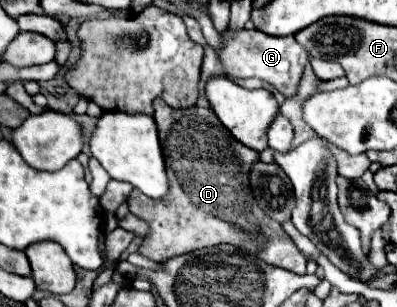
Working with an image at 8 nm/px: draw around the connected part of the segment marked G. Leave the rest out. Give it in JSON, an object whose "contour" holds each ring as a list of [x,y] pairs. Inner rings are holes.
{"contour":[[[240,29],[240,31],[224,31],[220,35],[222,47],[216,51],[218,59],[226,71],[226,75],[234,79],[256,77],[270,83],[284,97],[294,97],[298,93],[298,85],[304,73],[304,65],[308,61],[306,49],[292,37],[272,37],[258,29]]]}

